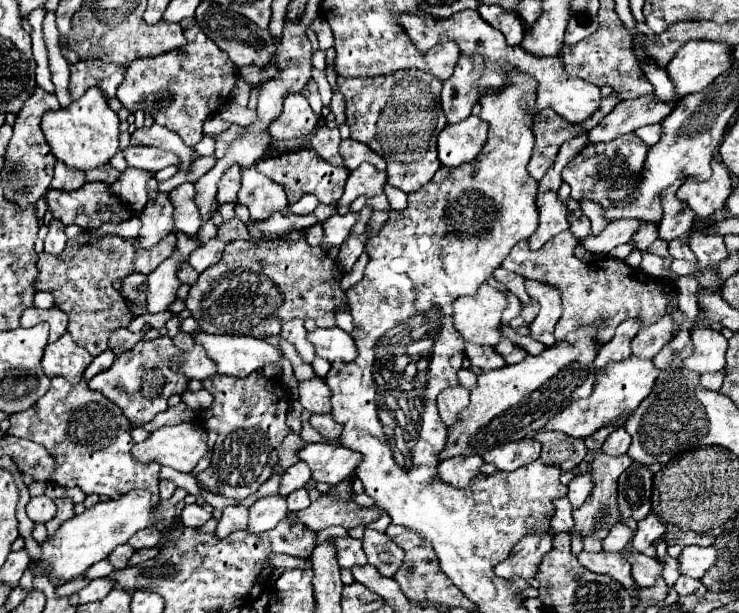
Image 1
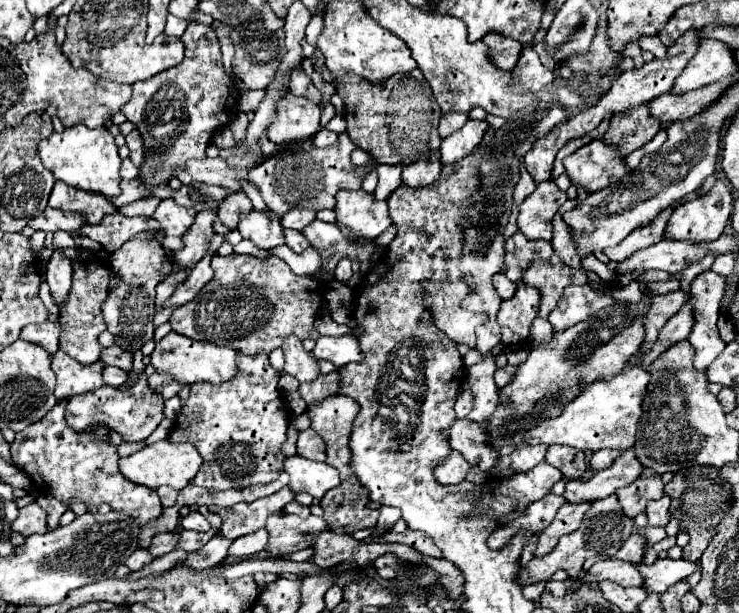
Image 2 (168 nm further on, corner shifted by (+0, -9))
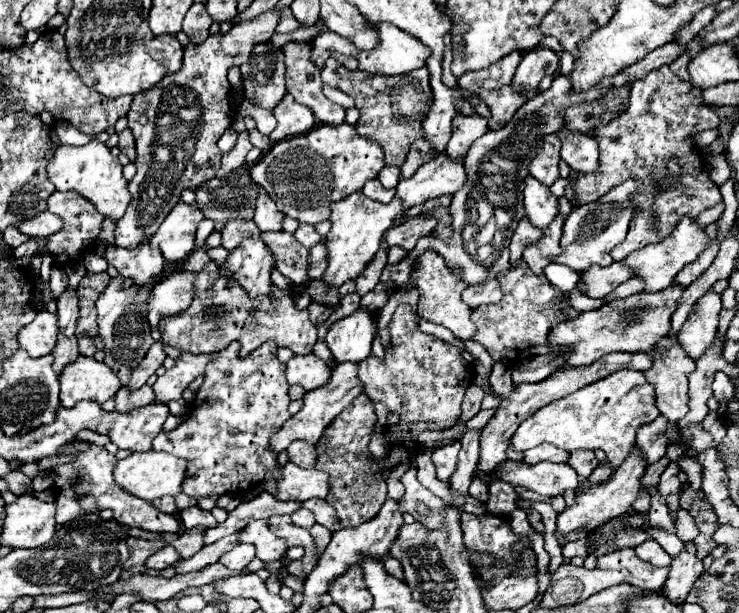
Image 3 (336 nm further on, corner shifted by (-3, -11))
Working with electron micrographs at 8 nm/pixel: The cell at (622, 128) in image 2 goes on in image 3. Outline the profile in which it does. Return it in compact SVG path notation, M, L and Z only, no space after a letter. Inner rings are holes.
M660 67L660 71L652 71L644 79L632 83L628 111L606 125L600 123L594 127L592 137L600 145L600 165L594 173L580 173L576 177L572 207L594 203L626 179L636 179L638 187L630 195L630 203L640 211L634 211L624 243L612 249L614 261L624 261L632 251L664 241L682 217L696 217L700 211L722 201L720 187L708 175L706 157L692 141L696 133L718 127L718 115L700 99L700 95L700 89L678 79L670 67ZM670 159L676 159L680 165L678 181L662 179Z

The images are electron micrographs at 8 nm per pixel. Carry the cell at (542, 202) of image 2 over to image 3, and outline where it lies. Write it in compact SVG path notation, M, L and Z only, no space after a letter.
M528 175L524 179L524 183L526 183L526 187L524 187L524 209L526 209L526 215L528 215L528 219L536 227L544 229L556 217L556 213L558 213L558 201L550 193L550 189L544 187L532 175Z

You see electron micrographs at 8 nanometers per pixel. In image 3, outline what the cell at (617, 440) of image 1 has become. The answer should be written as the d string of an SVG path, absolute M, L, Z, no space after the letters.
M600 463L594 471L592 471L592 475L590 475L590 483L594 483L594 485L600 485L600 483L606 483L610 477L612 477L612 467L608 465L608 463Z

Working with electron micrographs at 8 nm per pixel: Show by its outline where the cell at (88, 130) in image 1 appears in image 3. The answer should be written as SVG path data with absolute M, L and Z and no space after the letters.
M92 139L86 145L60 145L48 163L48 179L56 185L58 191L74 191L82 195L104 217L112 221L120 219L132 201L128 181L122 175L122 165L118 157L114 157L112 151L96 139Z

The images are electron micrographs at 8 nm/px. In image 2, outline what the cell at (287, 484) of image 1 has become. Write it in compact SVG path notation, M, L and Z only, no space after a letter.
M287 485L281 491L273 493L271 497L257 499L249 505L237 503L231 509L217 509L217 513L223 519L221 535L225 535L229 539L237 539L237 537L243 537L255 529L261 529L261 527L265 527L269 513L273 515L273 513L283 511L283 505L287 505L293 499L295 499L295 493Z

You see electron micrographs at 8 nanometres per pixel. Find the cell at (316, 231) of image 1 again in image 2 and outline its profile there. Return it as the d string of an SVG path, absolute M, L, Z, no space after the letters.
M285 229L285 243L295 251L295 253L303 253L307 247L309 247L309 241L305 239L303 233L299 231L293 231L293 229Z

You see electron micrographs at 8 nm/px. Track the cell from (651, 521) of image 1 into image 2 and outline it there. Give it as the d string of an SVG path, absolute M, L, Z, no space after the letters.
M663 495L659 501L651 501L647 513L647 527L667 527L669 523L669 497Z

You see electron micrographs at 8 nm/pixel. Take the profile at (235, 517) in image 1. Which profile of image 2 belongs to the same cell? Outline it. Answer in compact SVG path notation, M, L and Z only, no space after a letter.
M215 535L211 537L209 543L205 543L199 551L189 553L189 557L179 563L179 565L189 565L191 569L207 569L207 567L215 567L217 563L223 561L223 557L227 555L229 547L231 547L231 539L223 537L223 535Z

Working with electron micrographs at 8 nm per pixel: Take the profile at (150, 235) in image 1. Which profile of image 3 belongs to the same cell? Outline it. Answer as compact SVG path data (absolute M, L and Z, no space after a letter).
M124 277L110 281L108 289L96 301L96 309L98 309L98 337L104 341L104 353L106 353L104 363L120 377L122 385L128 385L132 369L140 365L154 339L150 335L150 327L146 319L146 307L148 307L146 301L150 289L138 285L132 285L130 289L122 289L122 281Z

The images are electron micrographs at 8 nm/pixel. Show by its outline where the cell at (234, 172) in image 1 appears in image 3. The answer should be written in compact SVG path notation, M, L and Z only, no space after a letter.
M232 221L232 223L226 223L226 227L222 231L222 247L228 249L228 251L234 251L242 243L242 239L246 239L246 237L256 239L258 235L260 235L260 231L254 225L254 221L250 221L250 223Z

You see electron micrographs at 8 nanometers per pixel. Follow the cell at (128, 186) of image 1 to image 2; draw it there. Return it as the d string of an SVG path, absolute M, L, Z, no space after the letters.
M119 211L105 215L103 221L99 225L87 225L85 229L73 233L73 235L87 235L93 241L99 241L105 251L115 251L119 249L123 243L127 243L131 237L135 237L141 231L153 229L149 225L147 217L127 217Z

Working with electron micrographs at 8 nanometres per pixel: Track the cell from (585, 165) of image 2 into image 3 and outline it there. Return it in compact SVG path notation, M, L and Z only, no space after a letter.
M566 125L560 127L560 131L554 133L562 141L560 157L578 173L592 173L596 171L598 163L598 147L596 139L592 135L584 135L578 131L568 131Z

